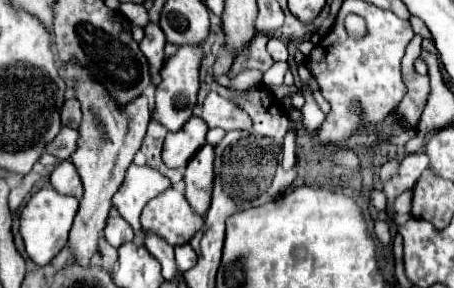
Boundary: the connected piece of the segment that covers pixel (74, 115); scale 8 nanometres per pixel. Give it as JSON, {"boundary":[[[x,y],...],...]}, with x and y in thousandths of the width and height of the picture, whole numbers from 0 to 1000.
{"boundary":[[[148,344],[143,365],[139,365],[139,378],[134,378],[134,427],[148,434],[148,441],[174,448],[178,413],[183,413],[183,392],[178,392],[174,351],[170,344]]]}

